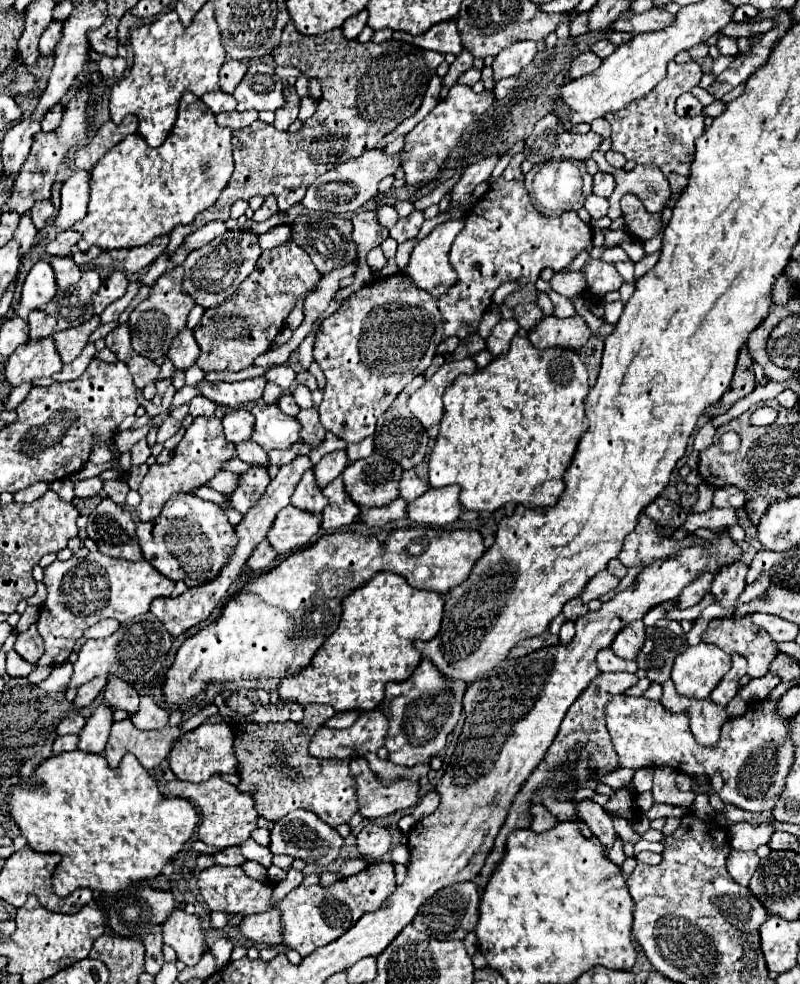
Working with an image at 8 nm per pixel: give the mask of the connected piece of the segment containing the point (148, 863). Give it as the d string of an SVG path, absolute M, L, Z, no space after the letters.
M81 750L43 760L29 778L23 778L21 784L13 788L9 814L33 850L61 854L61 864L53 874L53 892L57 896L69 896L79 888L115 894L127 886L157 878L163 864L171 862L185 848L199 824L195 806L185 798L163 798L155 778L133 754L125 754L121 766L113 770L101 754Z

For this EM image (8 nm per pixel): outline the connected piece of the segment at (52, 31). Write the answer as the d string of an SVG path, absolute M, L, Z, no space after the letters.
M53 20L51 24L49 24L49 28L45 30L45 34L41 34L41 40L39 40L39 52L41 54L53 54L55 52L55 46L57 46L57 42L61 40L61 24L63 22L57 22L57 20Z

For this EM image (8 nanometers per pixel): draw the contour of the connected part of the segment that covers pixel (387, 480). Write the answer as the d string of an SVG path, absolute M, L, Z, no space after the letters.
M373 454L351 462L343 472L343 482L357 506L387 506L399 496L397 482L401 480L401 474L403 468L397 466L397 462L381 454Z

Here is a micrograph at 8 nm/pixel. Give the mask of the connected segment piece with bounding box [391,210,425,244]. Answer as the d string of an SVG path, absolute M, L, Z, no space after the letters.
M415 210L409 218L399 218L399 222L391 228L391 238L397 240L399 244L405 240L413 240L419 234L419 228L423 224L423 214L421 210Z

